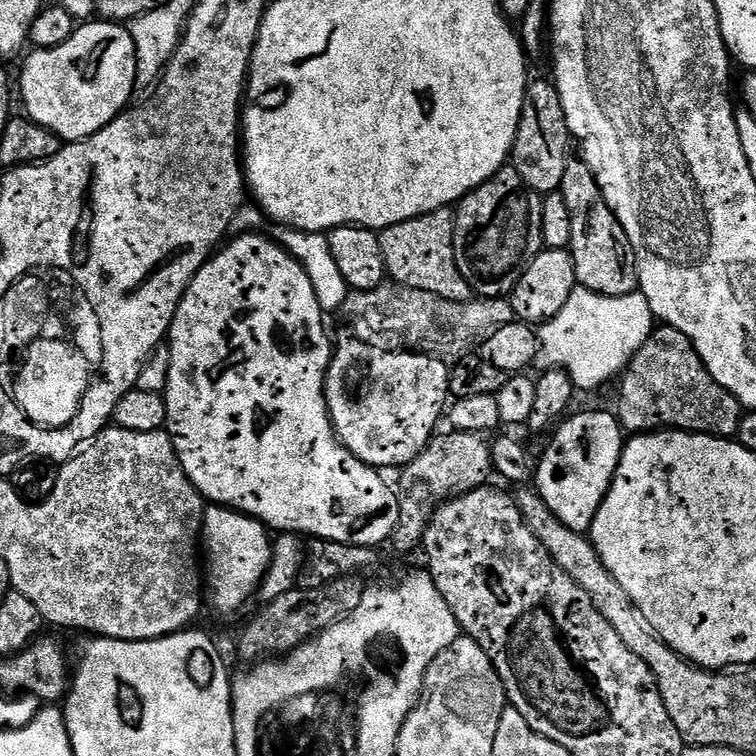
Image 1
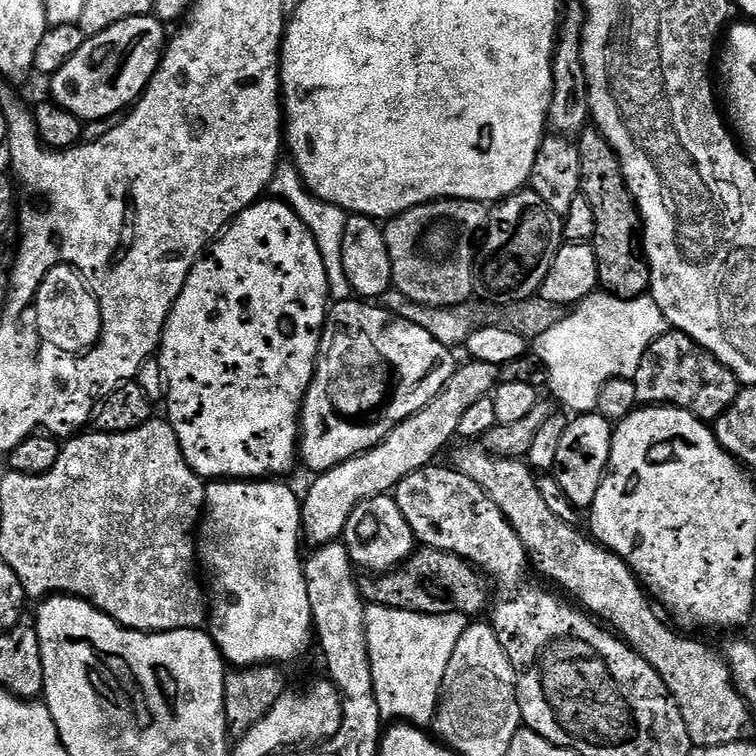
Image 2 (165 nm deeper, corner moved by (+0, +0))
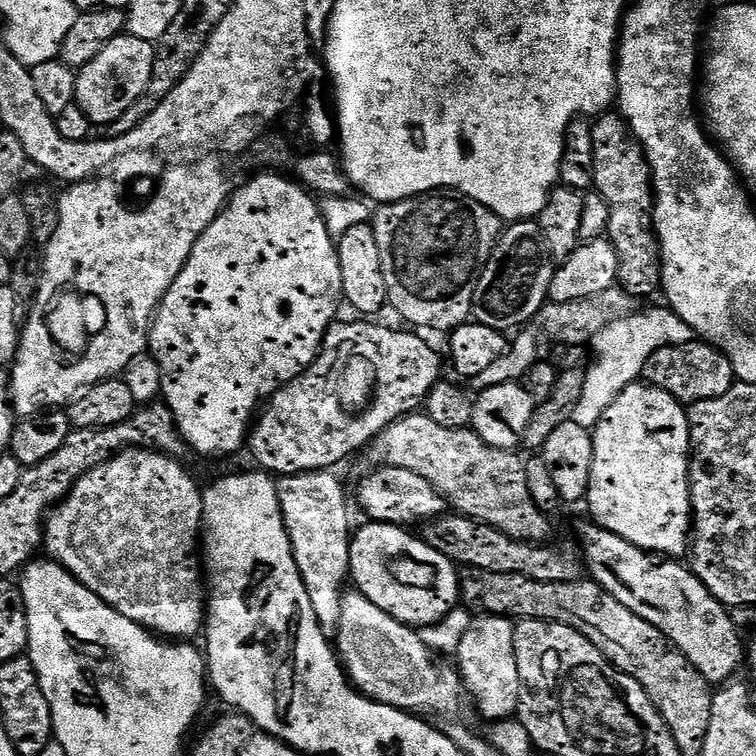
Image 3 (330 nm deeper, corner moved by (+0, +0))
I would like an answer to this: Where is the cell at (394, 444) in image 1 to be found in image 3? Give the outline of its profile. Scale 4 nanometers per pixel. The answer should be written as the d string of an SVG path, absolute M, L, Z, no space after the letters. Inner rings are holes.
M356 318L353 324L333 323L328 329L328 333L324 336L324 343L320 345L320 352L316 356L316 361L305 370L306 378L294 378L289 384L279 388L275 394L263 405L262 411L259 413L258 419L255 421L254 427L250 432L250 448L252 444L252 456L257 460L259 467L269 474L275 474L277 477L293 476L299 472L322 472L325 470L335 469L335 464L343 462L347 456L355 454L359 448L364 448L373 443L380 433L386 431L394 421L417 411L416 408L425 403L430 394L432 387L440 383L442 373L440 373L440 356L423 340L423 335L417 334L412 330L404 330L408 332L395 332L392 328L383 328L382 325L376 324L380 322L369 322L364 318ZM350 352L362 352L372 356L374 360L378 360L380 364L380 382L382 382L382 390L380 390L380 398L376 400L376 408L352 422L348 420L340 410L338 410L338 402L332 394L328 394L328 380L324 380L322 376L330 376L330 366L332 366L332 356L348 356Z

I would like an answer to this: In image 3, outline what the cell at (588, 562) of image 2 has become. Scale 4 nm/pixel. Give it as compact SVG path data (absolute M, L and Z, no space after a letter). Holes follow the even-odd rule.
M409 414L400 417L376 437L375 448L378 455L384 456L385 465L402 470L414 470L414 474L426 478L426 482L430 482L443 493L451 507L452 504L456 507L453 509L459 515L469 516L472 520L494 526L502 530L502 534L515 540L544 542L549 539L549 517L534 502L528 485L528 470L525 461L523 459L520 461L515 451L490 446L476 432L468 428L450 430L446 426L438 426L438 422L431 420L426 414Z

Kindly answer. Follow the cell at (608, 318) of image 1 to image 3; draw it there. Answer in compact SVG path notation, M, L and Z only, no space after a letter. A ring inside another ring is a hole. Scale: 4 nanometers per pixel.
M663 307L648 308L645 312L637 310L631 316L606 326L602 334L591 340L592 365L587 365L583 400L572 415L571 423L589 430L595 429L596 423L616 401L618 394L622 394L628 384L637 383L643 377L646 362L655 352L666 346L682 346L694 339L692 327L673 312L671 307Z

